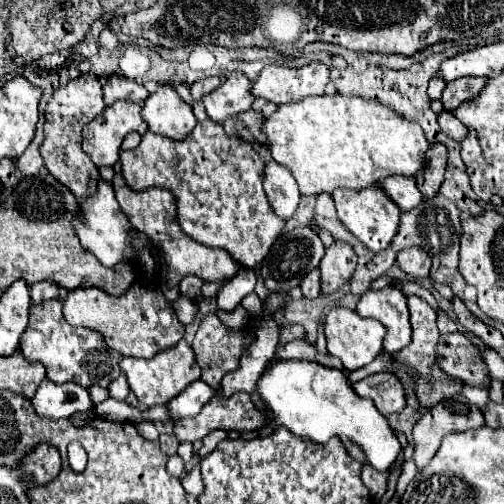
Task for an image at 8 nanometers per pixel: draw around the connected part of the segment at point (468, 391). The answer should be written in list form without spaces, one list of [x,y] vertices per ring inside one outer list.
[[[462,382],[462,387],[463,396],[469,401],[470,404],[477,406],[479,409],[482,409],[490,401],[489,387],[472,387],[465,382]]]

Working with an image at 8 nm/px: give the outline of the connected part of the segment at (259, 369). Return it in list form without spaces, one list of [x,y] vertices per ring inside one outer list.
[[[271,318],[259,320],[255,330],[255,342],[249,346],[249,352],[243,354],[241,364],[235,372],[227,374],[221,384],[221,394],[233,392],[253,392],[257,386],[259,376],[263,374],[267,362],[275,356],[279,328]]]

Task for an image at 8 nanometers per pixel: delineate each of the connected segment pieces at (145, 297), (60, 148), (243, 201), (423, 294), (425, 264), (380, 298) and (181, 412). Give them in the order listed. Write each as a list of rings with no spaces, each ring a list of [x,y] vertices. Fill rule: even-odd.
[[[135,282],[123,296],[111,296],[99,288],[77,288],[63,298],[63,318],[73,326],[85,326],[105,336],[107,346],[123,356],[151,358],[175,346],[185,332],[173,306],[161,290],[149,282]]]
[[[83,74],[75,80],[71,80],[67,86],[61,86],[55,90],[53,98],[47,104],[45,110],[45,142],[41,146],[41,156],[45,160],[45,168],[61,182],[65,184],[79,200],[91,198],[95,194],[95,178],[99,178],[97,168],[93,166],[91,158],[81,148],[83,142],[83,128],[103,112],[103,88],[95,74]]]
[[[209,118],[205,122],[199,122],[183,140],[163,138],[147,130],[137,148],[123,150],[119,154],[119,162],[121,174],[131,190],[143,192],[153,186],[169,188],[175,196],[177,222],[181,230],[199,244],[227,250],[243,268],[255,268],[283,232],[285,220],[271,210],[271,204],[263,190],[263,168],[267,166],[267,162],[257,154],[251,142],[241,140],[239,136],[227,136],[223,132],[223,126],[215,124]]]
[[[396,282],[393,286],[400,289],[406,297],[409,295],[416,295],[425,300],[434,309],[436,314],[438,314],[439,305],[436,299],[429,290],[423,288],[420,284],[415,282]]]
[[[405,248],[397,254],[397,264],[413,278],[427,278],[431,270],[431,256],[421,248]]]
[[[387,286],[383,290],[367,290],[367,294],[359,298],[357,312],[363,318],[379,320],[387,328],[385,340],[383,340],[385,352],[395,354],[411,342],[407,300],[397,288]]]
[[[193,382],[191,386],[187,386],[187,390],[183,390],[183,394],[179,394],[179,398],[173,398],[171,402],[167,402],[167,410],[169,410],[169,418],[171,420],[179,420],[179,418],[191,418],[195,414],[201,412],[203,404],[209,402],[215,396],[215,390],[211,390],[205,382]]]

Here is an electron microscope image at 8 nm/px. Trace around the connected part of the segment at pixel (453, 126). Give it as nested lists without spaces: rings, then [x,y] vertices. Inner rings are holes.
[[[451,112],[439,114],[439,126],[441,126],[441,130],[443,130],[449,138],[453,138],[455,142],[461,142],[463,136],[467,136],[467,126],[463,126]]]

